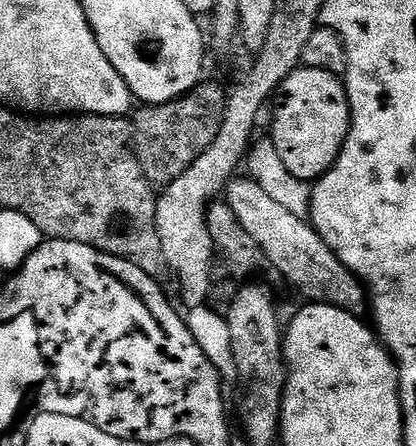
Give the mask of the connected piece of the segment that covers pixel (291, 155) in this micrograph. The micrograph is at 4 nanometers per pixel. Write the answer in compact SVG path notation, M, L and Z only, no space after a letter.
M302 66L282 82L277 102L272 131L276 152L280 152L280 160L284 160L284 168L288 168L292 176L313 184L334 167L350 131L346 83L332 72Z

